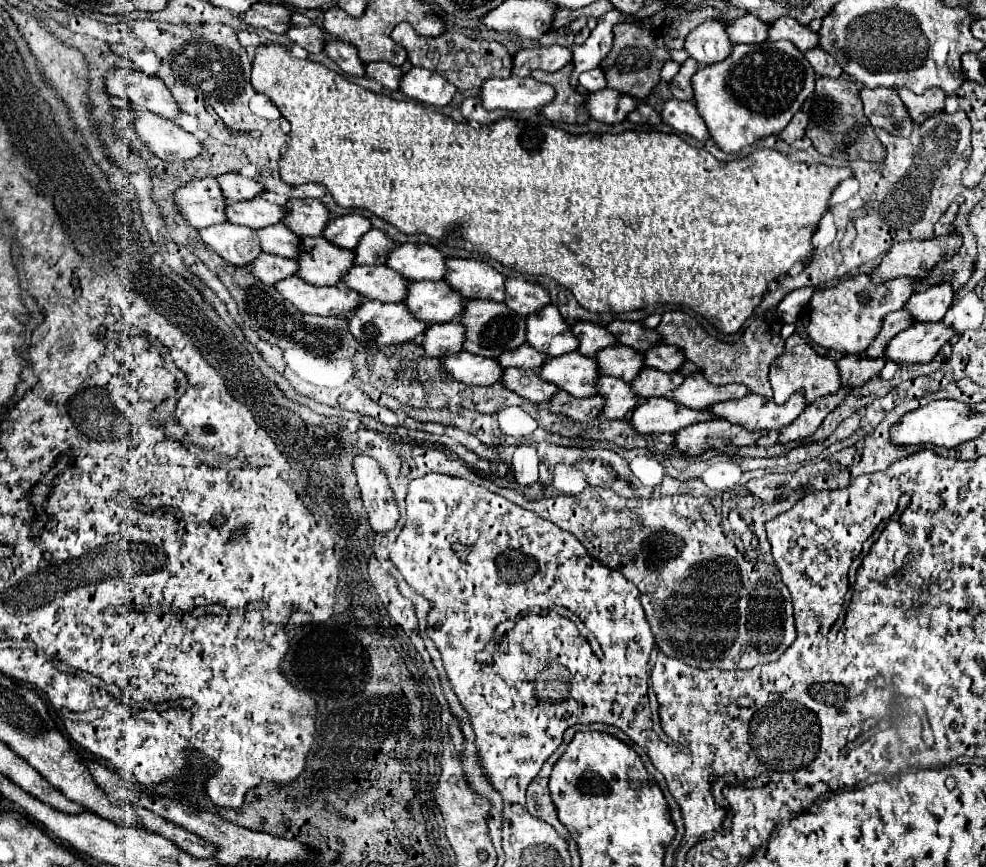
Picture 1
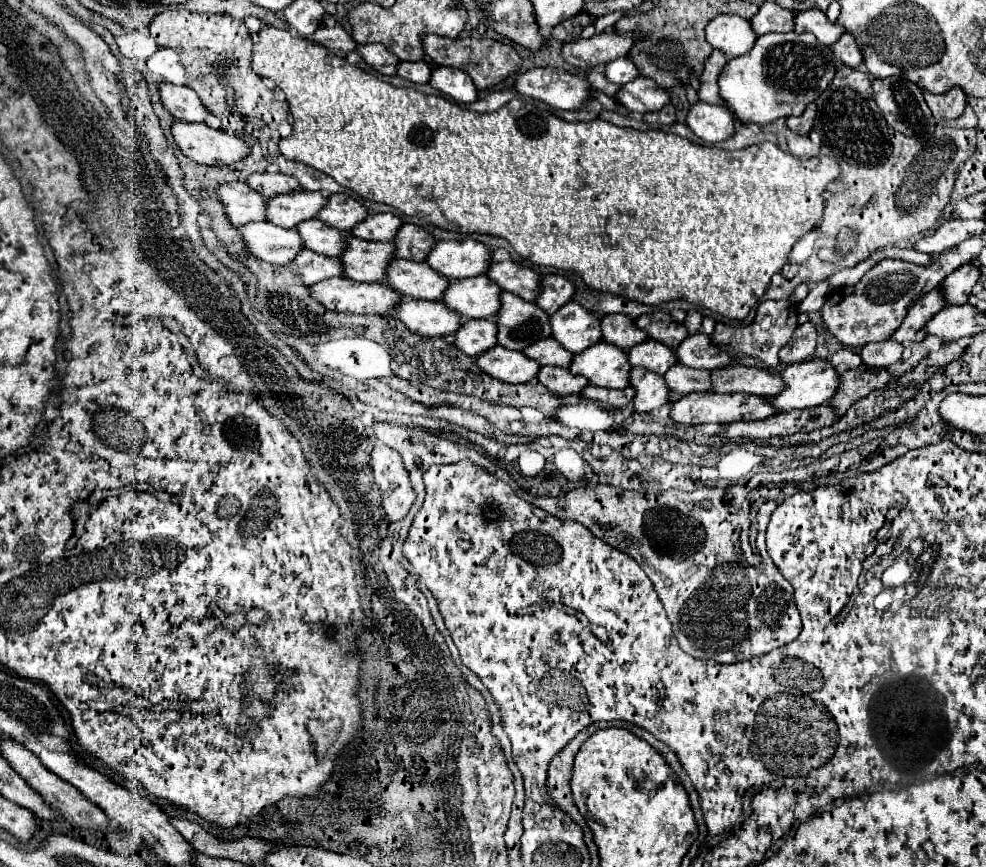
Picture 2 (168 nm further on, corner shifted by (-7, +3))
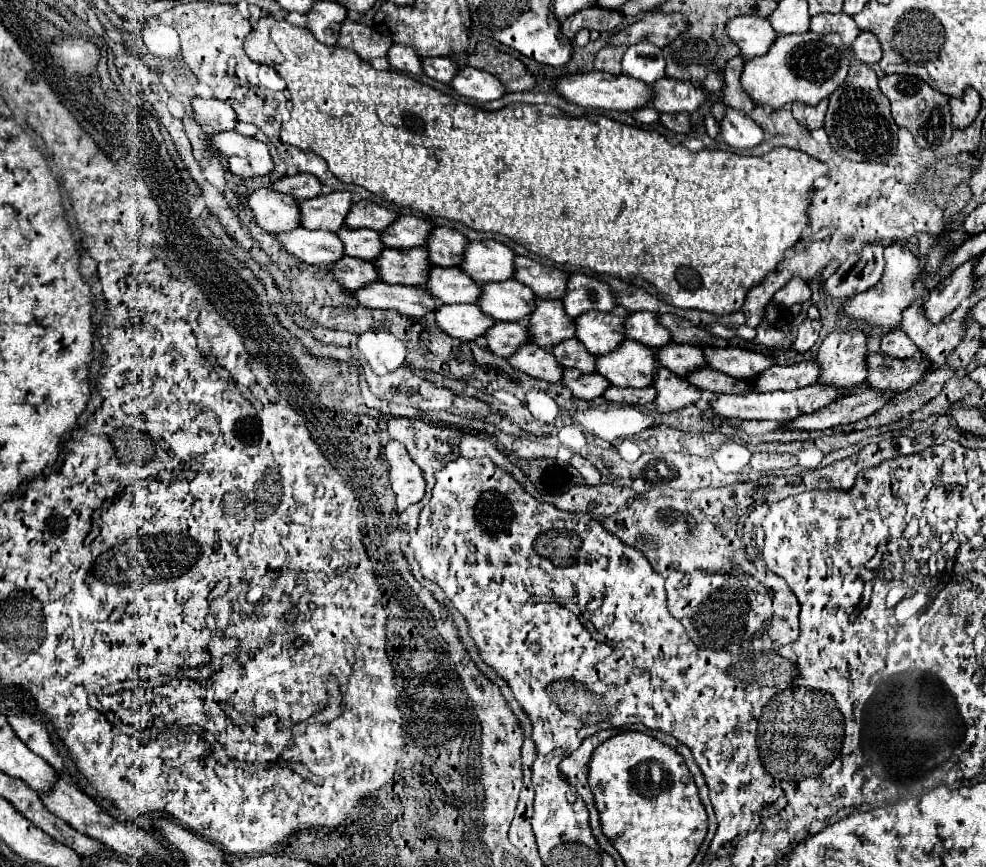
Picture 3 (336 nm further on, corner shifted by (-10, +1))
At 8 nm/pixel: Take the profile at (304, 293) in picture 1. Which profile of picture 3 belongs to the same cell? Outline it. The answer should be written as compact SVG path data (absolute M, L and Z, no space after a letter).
M385 282L369 284L355 292L355 298L369 308L385 308L397 310L399 314L411 318L425 318L433 310L437 310L437 300L433 294L425 294L421 288L413 286L391 286Z

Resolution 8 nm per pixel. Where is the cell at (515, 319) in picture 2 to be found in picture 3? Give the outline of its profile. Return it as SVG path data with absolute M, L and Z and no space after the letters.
M537 300L537 308L531 314L529 332L533 344L547 348L575 336L573 318L565 314L561 300Z

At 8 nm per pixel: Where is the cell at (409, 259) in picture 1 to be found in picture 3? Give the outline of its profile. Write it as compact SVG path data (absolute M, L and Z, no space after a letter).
M495 240L469 242L465 248L465 262L461 270L465 270L475 282L501 282L513 278L513 258L515 252Z

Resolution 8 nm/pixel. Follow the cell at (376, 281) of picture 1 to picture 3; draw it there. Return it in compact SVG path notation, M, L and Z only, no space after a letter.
M433 266L429 272L429 280L425 284L425 288L443 304L475 304L477 298L481 298L481 284L475 284L473 278L469 278L465 272L457 270L457 268L441 268L441 266Z

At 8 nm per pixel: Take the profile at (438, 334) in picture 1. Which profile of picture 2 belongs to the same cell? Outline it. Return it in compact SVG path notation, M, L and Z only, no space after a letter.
M490 318L480 320L466 320L456 332L454 332L454 346L468 354L478 356L492 346L496 346L496 324Z

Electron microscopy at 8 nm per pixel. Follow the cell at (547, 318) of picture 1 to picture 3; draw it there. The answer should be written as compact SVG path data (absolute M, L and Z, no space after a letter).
M591 310L577 320L577 334L575 338L585 344L585 348L595 354L609 354L613 352L623 340L625 340L625 318L611 314L611 312L599 312Z

